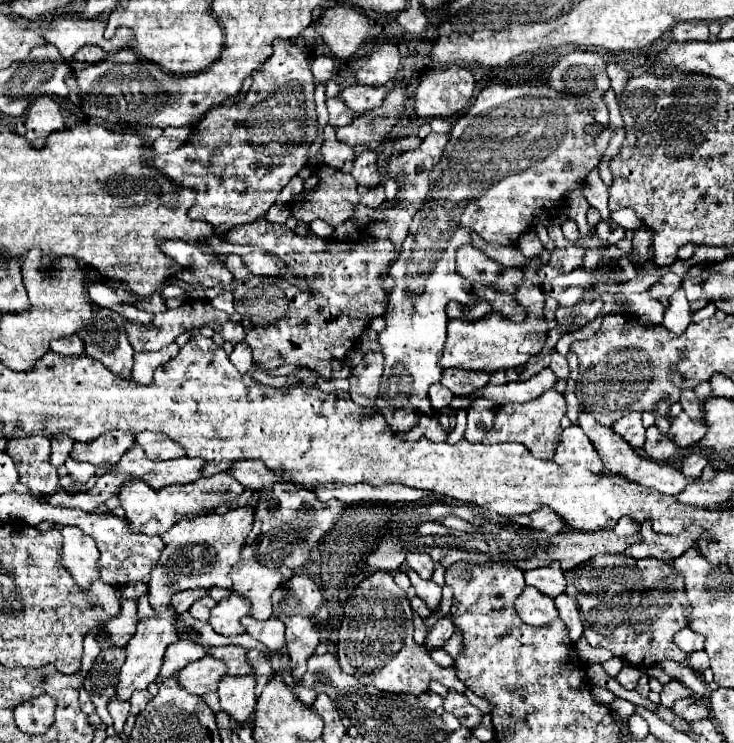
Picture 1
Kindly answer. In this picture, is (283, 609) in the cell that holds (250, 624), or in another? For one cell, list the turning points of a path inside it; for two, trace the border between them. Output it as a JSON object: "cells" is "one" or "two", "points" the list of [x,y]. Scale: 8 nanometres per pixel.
{"cells":"two","points":[[272,617],[277,617],[285,625],[285,646]]}

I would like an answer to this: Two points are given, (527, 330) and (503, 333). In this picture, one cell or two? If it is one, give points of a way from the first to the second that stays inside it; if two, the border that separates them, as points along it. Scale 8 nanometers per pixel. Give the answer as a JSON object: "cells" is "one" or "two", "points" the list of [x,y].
{"cells":"one","points":[[515,331]]}

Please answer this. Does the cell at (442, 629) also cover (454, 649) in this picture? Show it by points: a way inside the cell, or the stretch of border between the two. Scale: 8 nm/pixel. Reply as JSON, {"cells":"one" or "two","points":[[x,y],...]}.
{"cells":"two","points":[[443,649],[443,646],[447,643],[447,640],[451,638],[456,628]]}

